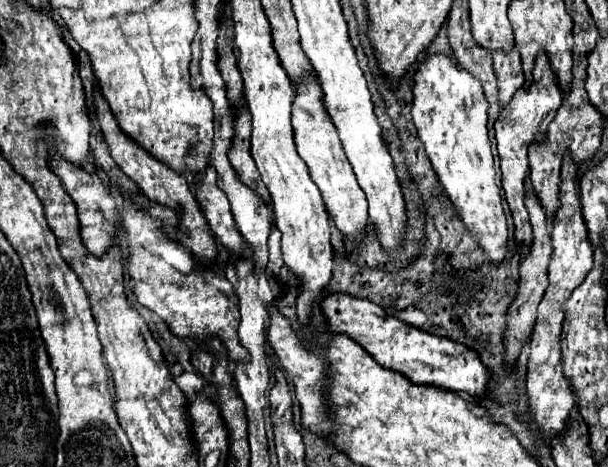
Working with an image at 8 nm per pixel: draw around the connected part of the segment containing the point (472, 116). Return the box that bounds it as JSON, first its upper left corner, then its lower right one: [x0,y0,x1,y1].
[412,55,508,263]

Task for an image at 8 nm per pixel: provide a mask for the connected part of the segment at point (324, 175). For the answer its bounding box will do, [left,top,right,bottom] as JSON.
[292,71,368,243]

